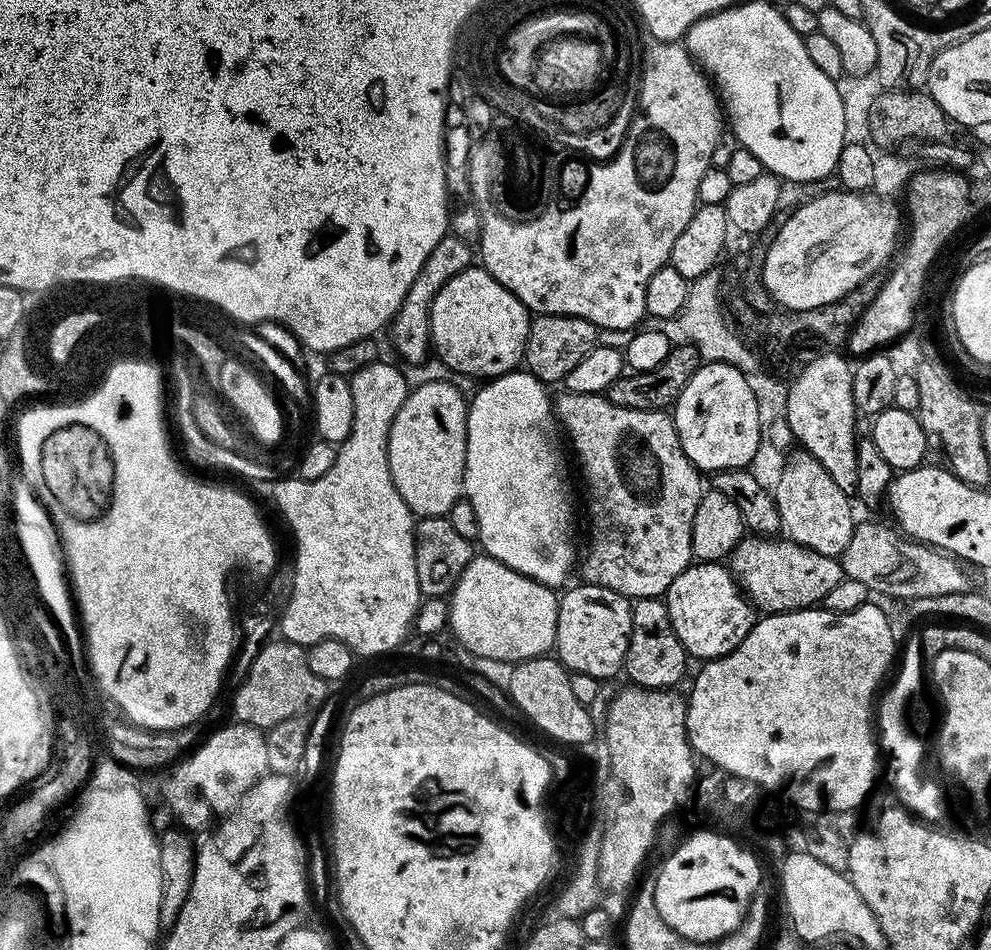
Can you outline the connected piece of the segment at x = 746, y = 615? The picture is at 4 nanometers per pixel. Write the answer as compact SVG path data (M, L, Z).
M693 562L688 565L674 582L670 582L666 593L666 603L670 610L670 622L674 622L674 634L678 634L678 642L687 650L689 657L700 659L700 662L717 660L730 654L750 634L752 625L758 616L751 600L744 595L736 577L732 575L731 567L720 562Z

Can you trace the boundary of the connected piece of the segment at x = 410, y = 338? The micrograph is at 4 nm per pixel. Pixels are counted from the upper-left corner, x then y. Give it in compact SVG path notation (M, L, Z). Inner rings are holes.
M453 234L444 235L438 242L438 246L434 246L434 250L430 250L430 258L426 258L422 270L418 270L418 278L414 278L414 286L410 286L402 306L396 311L396 317L392 319L390 325L392 344L396 347L397 354L401 356L401 361L423 364L425 360L429 359L434 298L438 294L438 290L442 290L442 286L446 286L446 282L450 282L450 278L462 274L462 270L473 267L473 264L473 245Z

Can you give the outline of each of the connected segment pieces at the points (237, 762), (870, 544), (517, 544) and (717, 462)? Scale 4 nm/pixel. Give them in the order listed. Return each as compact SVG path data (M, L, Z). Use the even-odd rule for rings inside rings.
M232 722L229 728L218 729L202 744L171 769L172 777L168 780L168 804L181 820L179 823L188 830L204 828L211 820L216 822L235 812L250 789L263 776L269 775L266 742L261 729Z
M857 523L846 550L838 558L847 579L862 582L869 593L901 596L905 602L969 591L968 576L953 557L892 528L884 524Z
M517 370L514 372L507 372L505 376L498 376L492 379L489 379L487 382L481 383L484 384L475 389L474 395L471 397L470 403L468 404L468 441L466 442L466 462L464 463L464 491L463 495L470 502L470 506L474 506L474 514L478 514L478 534L480 535L478 544L479 547L484 548L483 551L494 557L498 562L502 562L506 566L510 566L510 570L518 570L518 574L523 576L529 576L531 580L537 580L539 584L547 584L549 588L556 590L559 589L559 584L567 578L568 575L573 575L574 565L578 560L578 552L576 556L576 544L572 541L572 500L568 497L568 480L564 477L564 452L560 449L560 440L562 444L562 429L557 421L556 413L554 411L554 400L550 395L548 397L549 389L546 387L544 381L539 380L537 376L532 375L531 372L527 370Z
M719 362L701 363L700 369L686 382L682 394L674 405L676 421L676 437L680 439L686 458L701 473L711 474L730 470L731 468L747 468L754 458L754 450L758 450L762 439L762 425L758 414L758 402L754 398L754 390L746 383L746 378L734 366Z

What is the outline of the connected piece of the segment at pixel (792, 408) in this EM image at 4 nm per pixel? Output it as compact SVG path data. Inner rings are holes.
M824 350L816 356L796 376L793 384L787 385L788 402L786 405L786 416L788 412L788 428L796 435L796 440L801 449L810 453L822 466L826 466L826 474L834 478L834 483L844 492L849 494L856 492L858 474L856 473L856 420L858 413L854 406L854 390L852 389L853 365L848 364L849 357L836 350Z

